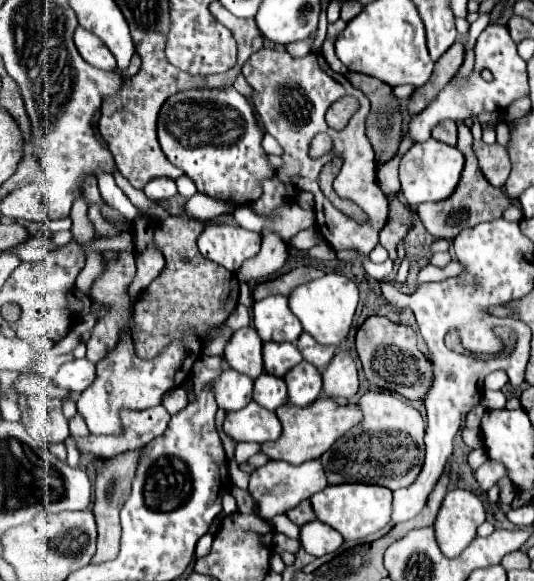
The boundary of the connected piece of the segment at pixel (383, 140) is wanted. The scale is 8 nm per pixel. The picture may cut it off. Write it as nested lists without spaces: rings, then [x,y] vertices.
[[[348,73],[348,81],[352,83],[352,87],[360,89],[362,93],[366,93],[366,97],[372,103],[372,109],[370,109],[370,113],[366,117],[366,137],[372,143],[372,149],[376,153],[376,163],[378,165],[384,165],[384,163],[388,163],[398,153],[400,135],[402,135],[400,101],[392,93],[392,87],[390,85],[374,79],[374,77],[368,77],[368,75],[362,75],[362,73]]]

